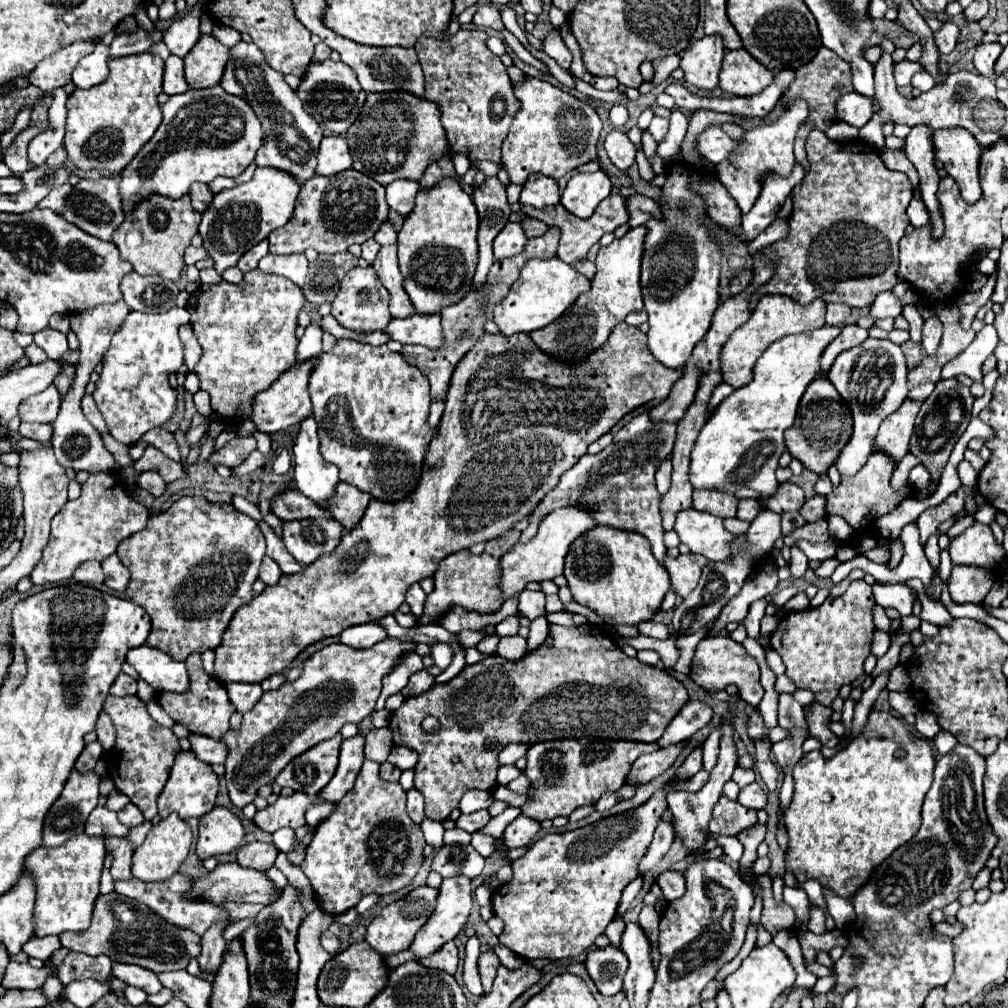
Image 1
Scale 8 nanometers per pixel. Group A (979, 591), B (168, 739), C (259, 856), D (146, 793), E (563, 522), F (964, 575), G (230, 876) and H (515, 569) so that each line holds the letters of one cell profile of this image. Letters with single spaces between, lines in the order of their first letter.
A F
B D
C
E H
G

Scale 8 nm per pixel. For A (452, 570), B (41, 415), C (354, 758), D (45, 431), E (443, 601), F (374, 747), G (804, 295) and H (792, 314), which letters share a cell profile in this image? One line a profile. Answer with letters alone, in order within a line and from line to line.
A E
B
C
D
F
G
H

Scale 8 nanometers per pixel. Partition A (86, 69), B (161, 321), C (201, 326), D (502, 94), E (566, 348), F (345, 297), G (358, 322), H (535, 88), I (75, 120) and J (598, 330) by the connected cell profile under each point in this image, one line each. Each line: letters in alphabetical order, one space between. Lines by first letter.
A
B
C
D
E J
F G
H
I

